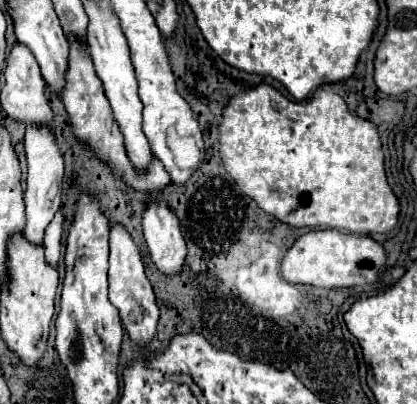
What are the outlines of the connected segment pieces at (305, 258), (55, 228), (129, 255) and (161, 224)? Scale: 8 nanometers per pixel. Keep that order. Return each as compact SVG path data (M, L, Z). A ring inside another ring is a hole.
M312 230L308 234L300 236L294 242L294 246L286 252L286 256L282 260L282 274L292 284L310 284L310 286L320 286L320 288L350 288L350 286L378 282L380 274L388 268L386 260L388 260L388 254L386 254L384 246L378 244L370 236L346 234L340 230Z
M60 210L46 228L46 236L44 236L44 252L52 268L58 268L62 256L62 232L64 232L64 212Z
M110 224L110 272L108 272L108 282L110 282L110 302L118 308L122 324L126 332L130 334L130 340L142 348L146 348L158 328L160 320L160 308L152 290L150 280L144 274L144 264L140 258L138 248L134 246L130 234L120 226L120 224Z
M154 202L142 214L144 238L150 248L150 258L166 276L180 276L186 262L186 240L180 232L180 222L170 208Z

